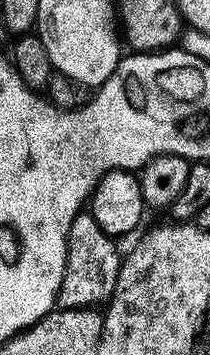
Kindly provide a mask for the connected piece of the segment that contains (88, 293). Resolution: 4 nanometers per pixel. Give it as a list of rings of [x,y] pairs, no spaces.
[[[81,210],[80,214],[74,217],[74,221],[70,221],[66,265],[56,294],[56,307],[59,310],[83,307],[96,309],[107,304],[114,293],[122,262],[122,251],[116,248],[116,243],[117,240],[108,235],[102,229],[102,225],[98,225],[98,221],[94,221],[91,210]]]

